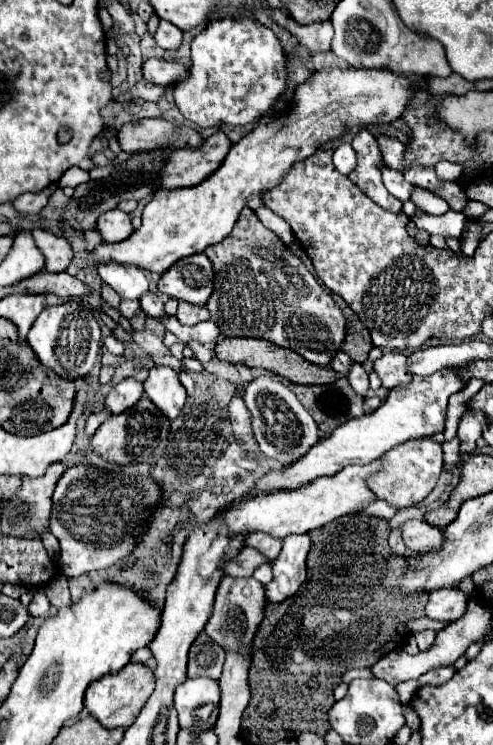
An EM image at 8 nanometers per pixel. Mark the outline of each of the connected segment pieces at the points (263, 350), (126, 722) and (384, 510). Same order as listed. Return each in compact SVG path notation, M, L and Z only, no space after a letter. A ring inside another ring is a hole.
M225 338L225 340L215 344L215 356L223 362L245 364L249 368L263 368L263 370L273 372L281 378L287 378L289 382L295 382L295 384L333 384L339 378L337 372L333 372L329 368L315 366L315 364L307 362L303 356L299 356L293 350L279 348L275 344L269 344L269 342L257 340L257 338Z
M131 662L121 672L95 680L85 692L85 708L105 728L129 728L137 718L137 714L141 712L141 708L145 706L145 702L149 700L153 690L155 690L153 672L147 670L143 664Z
M373 500L373 504L367 504L367 506L361 508L359 512L361 512L361 514L369 514L369 516L377 516L377 518L387 518L387 520L389 520L389 518L397 512L397 508L385 504L385 502L381 502L381 500Z

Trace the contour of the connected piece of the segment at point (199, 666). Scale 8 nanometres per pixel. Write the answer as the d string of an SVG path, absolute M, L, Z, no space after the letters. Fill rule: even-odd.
M201 632L189 650L187 676L189 678L209 676L213 680L219 680L223 662L225 662L225 650L215 640L211 640L205 632Z

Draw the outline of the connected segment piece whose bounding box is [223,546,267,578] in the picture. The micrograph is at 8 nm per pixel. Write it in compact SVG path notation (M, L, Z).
M243 546L237 552L237 556L233 556L233 560L227 560L223 564L223 572L225 572L225 576L249 578L249 576L253 576L253 570L263 562L267 562L267 560L261 554L257 554L257 550Z

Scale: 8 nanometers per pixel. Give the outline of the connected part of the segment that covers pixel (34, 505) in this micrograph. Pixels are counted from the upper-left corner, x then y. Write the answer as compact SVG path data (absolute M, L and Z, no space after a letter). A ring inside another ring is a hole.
M61 462L51 464L41 478L23 478L23 486L7 504L5 518L1 520L1 532L13 536L41 536L43 528L49 524L51 494L65 472Z

